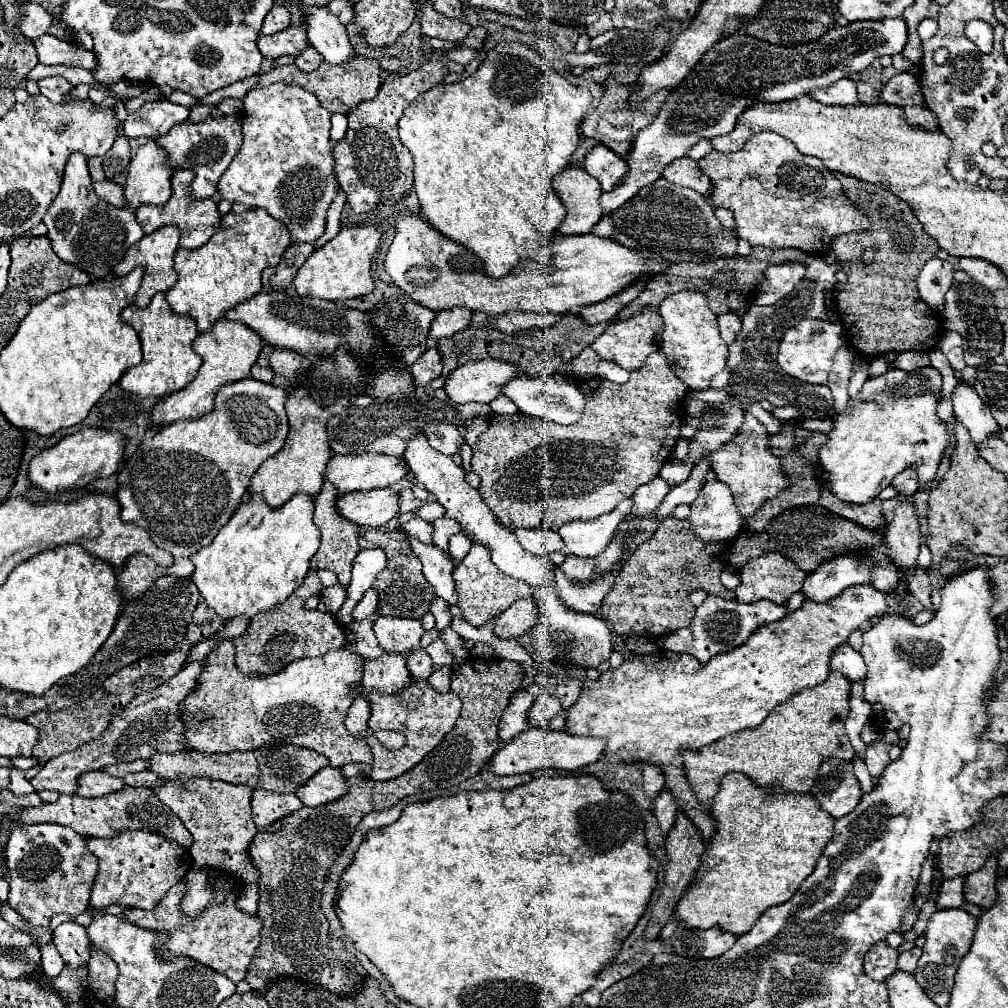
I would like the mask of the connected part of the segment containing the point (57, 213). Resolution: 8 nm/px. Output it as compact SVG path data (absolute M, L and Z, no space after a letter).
M81 153L71 155L67 161L61 191L49 205L43 223L49 229L47 237L57 257L65 263L75 265L87 275L93 275L95 279L105 279L109 273L113 273L113 267L125 257L125 251L145 235L129 209L117 209L105 203L93 191L87 159Z

